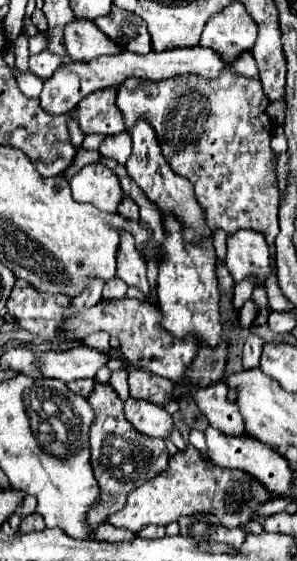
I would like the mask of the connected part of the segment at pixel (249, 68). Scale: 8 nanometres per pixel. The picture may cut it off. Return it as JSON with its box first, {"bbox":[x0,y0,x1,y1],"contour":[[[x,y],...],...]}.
{"bbox":[40,46,258,114],"contour":[[[204,46],[174,48],[174,50],[162,50],[162,52],[152,50],[146,56],[140,56],[134,52],[124,52],[120,56],[104,56],[100,60],[92,60],[88,64],[86,62],[68,62],[68,64],[62,64],[54,72],[54,76],[44,82],[44,90],[40,94],[40,104],[50,114],[70,114],[76,108],[76,104],[82,98],[86,98],[88,94],[92,94],[100,88],[118,86],[130,76],[146,78],[146,80],[164,80],[164,78],[182,76],[182,74],[198,74],[204,78],[218,78],[224,70],[232,70],[232,74],[236,74],[236,76],[258,76],[258,68],[256,68],[256,60],[254,60],[252,52],[242,52],[232,62],[226,62],[218,52],[214,52],[212,48],[204,48]]]}

